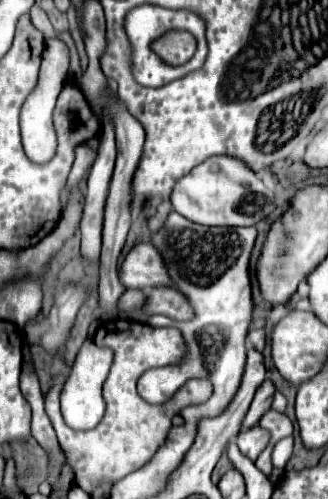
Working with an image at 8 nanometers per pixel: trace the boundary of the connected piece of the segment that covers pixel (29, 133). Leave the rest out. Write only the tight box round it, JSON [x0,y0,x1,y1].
[20,40,70,164]

